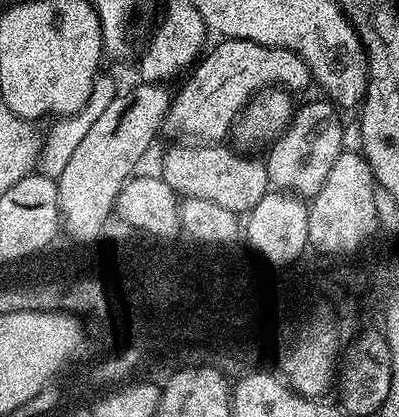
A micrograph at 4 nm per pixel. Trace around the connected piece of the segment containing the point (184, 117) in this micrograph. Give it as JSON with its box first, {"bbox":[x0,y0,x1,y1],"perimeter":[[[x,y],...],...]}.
{"bbox":[164,39,311,143],"perimeter":[[[221,39],[218,42],[188,70],[181,90],[172,94],[164,128],[177,136],[174,138],[200,139],[205,143],[224,142],[241,110],[262,89],[280,87],[297,95],[300,89],[311,85],[307,63],[295,51],[267,47],[254,41]]]}

